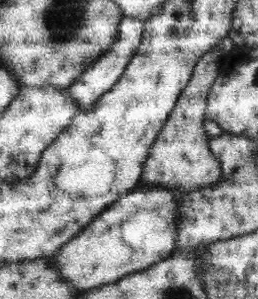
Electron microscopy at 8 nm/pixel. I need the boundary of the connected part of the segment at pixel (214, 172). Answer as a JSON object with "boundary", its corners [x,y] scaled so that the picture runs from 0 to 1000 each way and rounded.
{"boundary":[[[880,120],[764,207],[736,274],[702,308],[686,351],[585,488],[543,615],[593,615],[593,622],[647,625],[647,635],[702,635],[709,649],[733,649],[771,629],[833,625],[864,612],[857,548],[814,502],[806,472],[818,458],[802,462],[787,435],[787,398],[798,395],[810,308],[864,204],[907,154],[903,120]]]}

